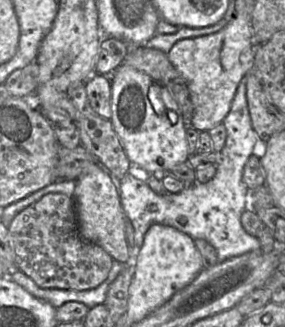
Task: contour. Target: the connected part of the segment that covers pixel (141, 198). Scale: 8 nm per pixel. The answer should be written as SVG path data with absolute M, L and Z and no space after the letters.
M245 77L238 85L231 109L222 123L226 129L226 142L220 151L221 161L216 166L216 174L210 181L196 182L178 193L160 195L145 181L129 173L120 180L120 201L132 222L136 247L142 246L151 225L162 224L174 227L193 239L206 240L214 247L219 262L260 249L258 238L248 234L241 224L242 213L250 208L249 190L242 179L243 169L259 137L251 123Z

